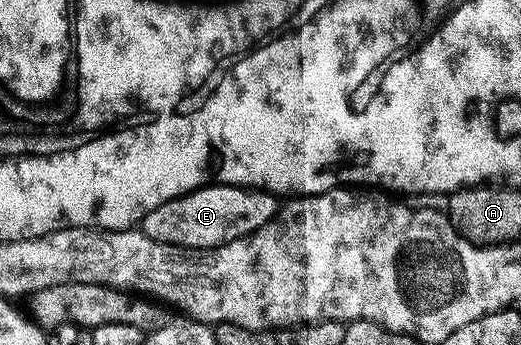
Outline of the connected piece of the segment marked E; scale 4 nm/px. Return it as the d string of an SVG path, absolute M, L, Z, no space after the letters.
M208 184L206 188L186 192L183 196L157 206L157 210L149 210L149 214L145 214L141 221L141 230L153 238L153 242L172 244L178 248L216 248L255 232L265 221L270 220L277 211L275 200L272 193L257 188L238 188L236 184Z

